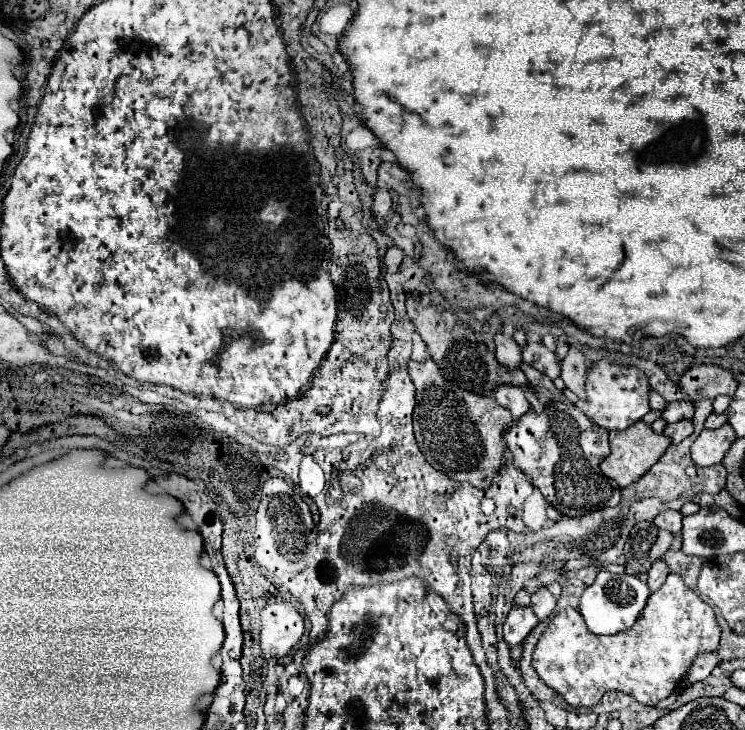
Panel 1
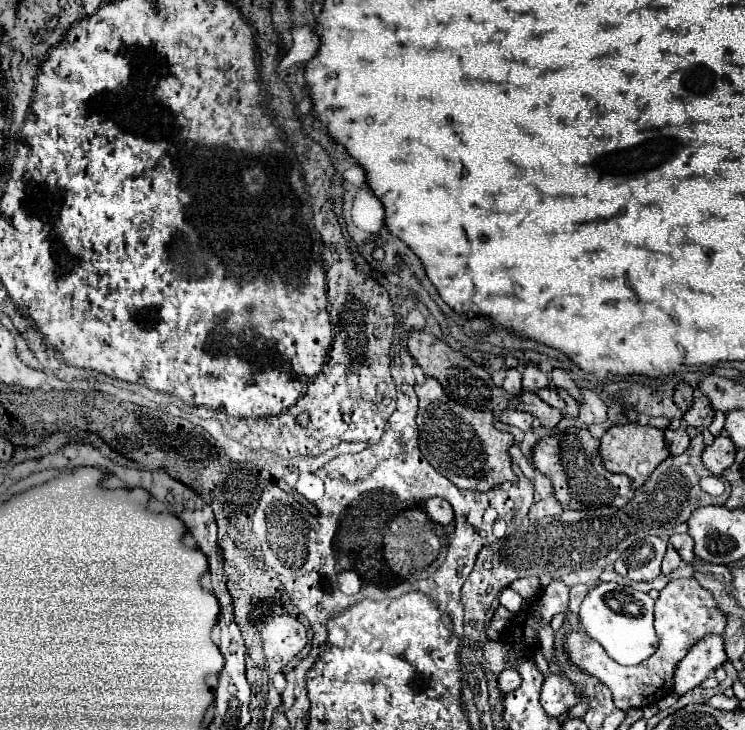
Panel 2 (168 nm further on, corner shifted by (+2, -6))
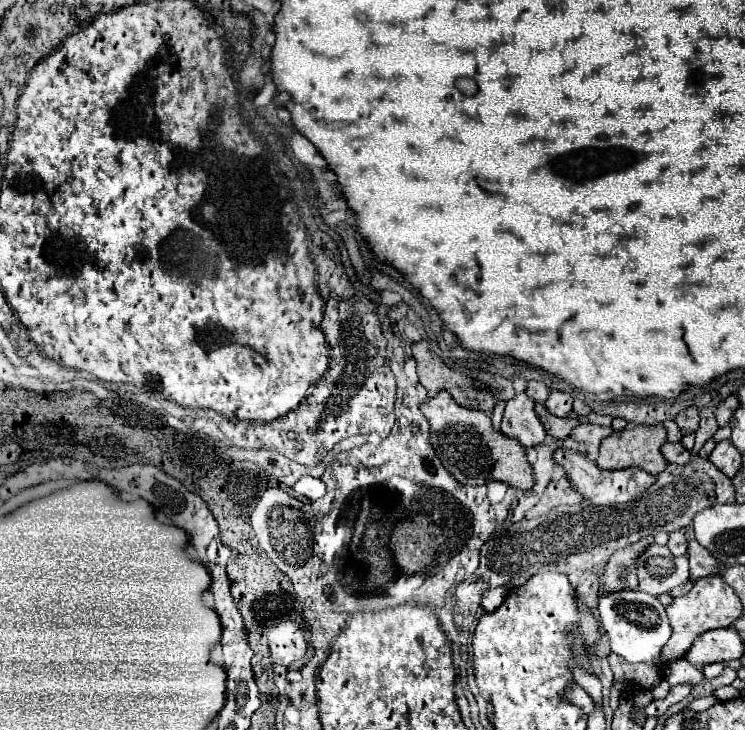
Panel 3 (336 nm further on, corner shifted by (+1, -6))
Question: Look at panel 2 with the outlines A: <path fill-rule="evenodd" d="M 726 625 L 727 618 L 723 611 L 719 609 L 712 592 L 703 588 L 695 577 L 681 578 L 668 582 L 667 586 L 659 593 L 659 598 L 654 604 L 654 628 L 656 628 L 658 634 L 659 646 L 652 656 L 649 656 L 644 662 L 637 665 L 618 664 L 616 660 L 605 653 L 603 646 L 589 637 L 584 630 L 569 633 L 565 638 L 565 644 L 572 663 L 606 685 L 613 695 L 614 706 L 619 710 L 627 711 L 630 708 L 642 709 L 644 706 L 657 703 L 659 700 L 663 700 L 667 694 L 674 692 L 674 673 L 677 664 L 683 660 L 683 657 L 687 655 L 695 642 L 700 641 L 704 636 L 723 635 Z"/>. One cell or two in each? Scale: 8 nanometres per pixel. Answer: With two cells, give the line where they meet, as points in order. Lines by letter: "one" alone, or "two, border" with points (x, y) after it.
A: one

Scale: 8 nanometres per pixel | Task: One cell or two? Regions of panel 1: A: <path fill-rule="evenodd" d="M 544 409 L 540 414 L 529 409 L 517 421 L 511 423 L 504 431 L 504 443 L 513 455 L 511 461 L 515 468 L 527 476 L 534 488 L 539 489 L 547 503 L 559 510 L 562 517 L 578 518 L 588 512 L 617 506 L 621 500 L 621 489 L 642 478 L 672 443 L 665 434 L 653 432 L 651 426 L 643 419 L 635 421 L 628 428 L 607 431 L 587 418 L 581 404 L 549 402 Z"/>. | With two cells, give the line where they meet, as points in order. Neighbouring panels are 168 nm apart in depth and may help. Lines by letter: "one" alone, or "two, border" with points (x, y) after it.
A: two, border (608, 431), (607, 442), (609, 452), (602, 459), (599, 467), (620, 489)

